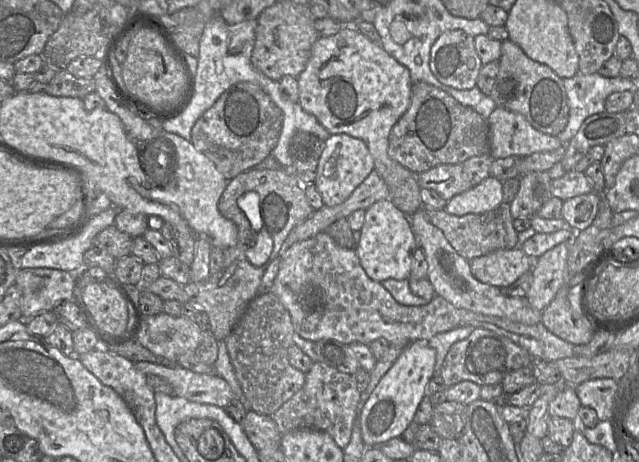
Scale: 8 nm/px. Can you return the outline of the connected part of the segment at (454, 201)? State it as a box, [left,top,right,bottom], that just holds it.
[445,176,503,215]

